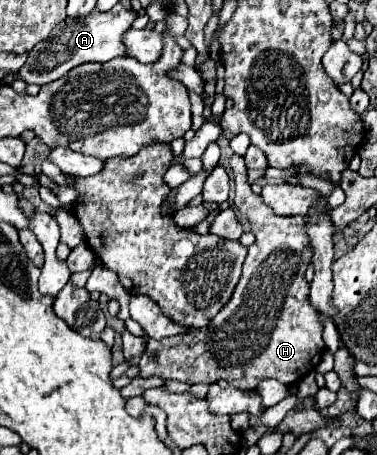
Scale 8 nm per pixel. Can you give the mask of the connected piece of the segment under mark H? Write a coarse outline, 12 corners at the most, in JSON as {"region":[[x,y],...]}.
{"region":[[230,159],[248,247],[206,329],[150,339],[140,377],[296,383],[324,355],[306,217]]}

